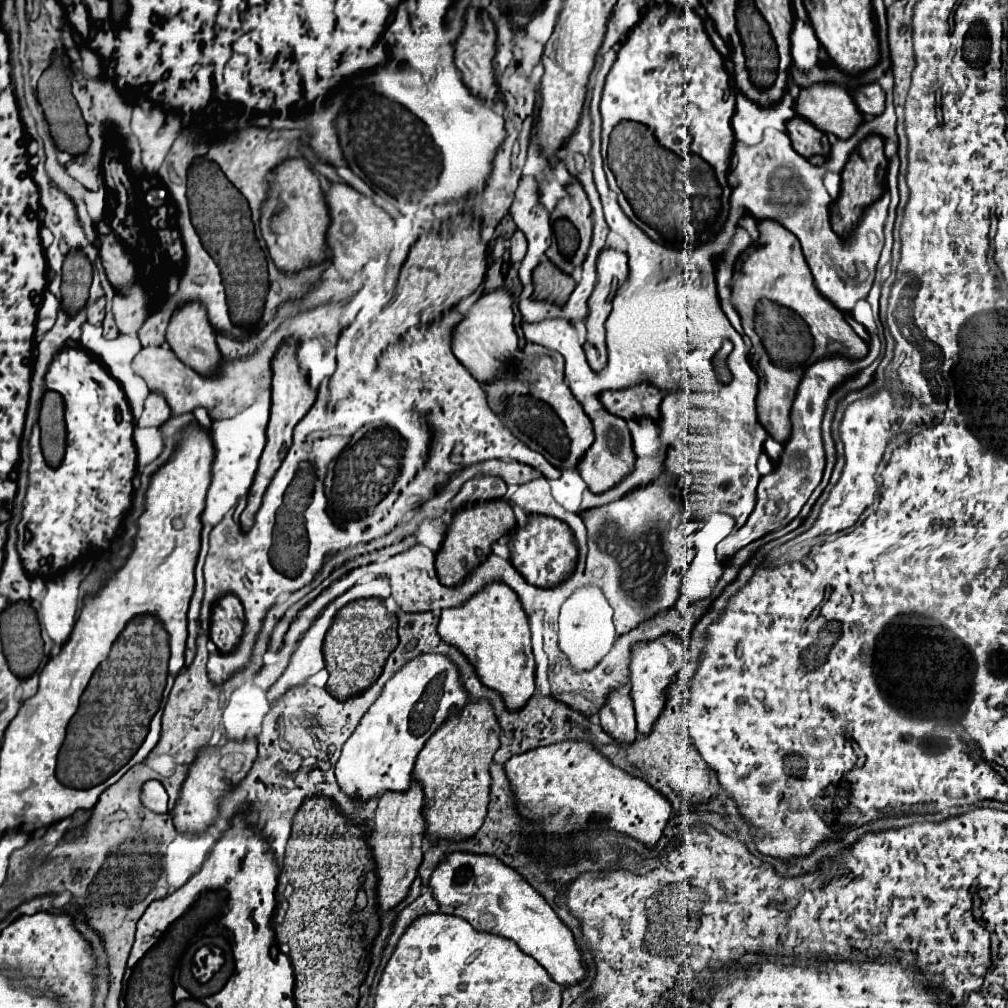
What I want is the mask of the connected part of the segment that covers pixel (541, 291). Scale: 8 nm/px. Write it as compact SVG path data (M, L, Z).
M543 260L533 272L533 288L533 300L551 300L563 306L567 302L567 296L571 296L575 282L571 276L555 268L549 260Z

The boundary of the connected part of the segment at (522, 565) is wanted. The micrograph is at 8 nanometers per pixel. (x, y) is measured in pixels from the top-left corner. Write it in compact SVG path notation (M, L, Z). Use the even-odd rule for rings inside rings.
M529 516L529 524L525 528L515 528L509 534L509 550L511 562L517 572L537 588L555 588L559 582L567 580L577 566L577 548L571 528L557 518L547 516Z

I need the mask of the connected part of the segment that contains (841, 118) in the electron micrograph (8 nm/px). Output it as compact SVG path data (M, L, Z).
M815 84L801 90L797 112L821 132L829 132L841 140L847 140L863 124L863 114L855 108L847 90L837 84Z

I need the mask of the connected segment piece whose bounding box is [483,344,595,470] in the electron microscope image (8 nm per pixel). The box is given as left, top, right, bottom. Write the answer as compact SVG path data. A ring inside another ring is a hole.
M537 344L525 346L525 360L517 366L515 376L507 376L495 380L491 384L483 384L487 394L487 402L491 410L503 418L505 426L531 450L543 454L549 464L559 470L575 470L579 464L579 456L591 448L595 436L593 426L581 404L571 396L569 386L563 376L565 360L557 352L541 350Z

